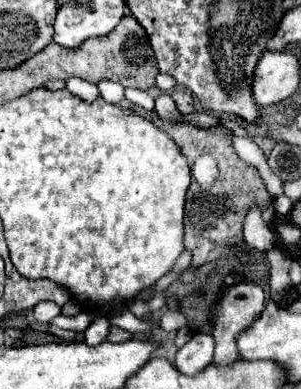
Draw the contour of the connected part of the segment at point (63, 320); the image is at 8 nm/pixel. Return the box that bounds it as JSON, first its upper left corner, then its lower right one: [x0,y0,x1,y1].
[51,311,93,333]

